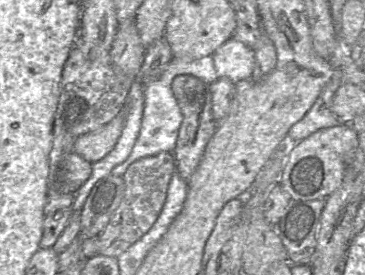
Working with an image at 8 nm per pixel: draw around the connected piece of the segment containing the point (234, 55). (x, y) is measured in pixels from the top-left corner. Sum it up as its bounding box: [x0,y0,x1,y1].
[213,38,255,83]

